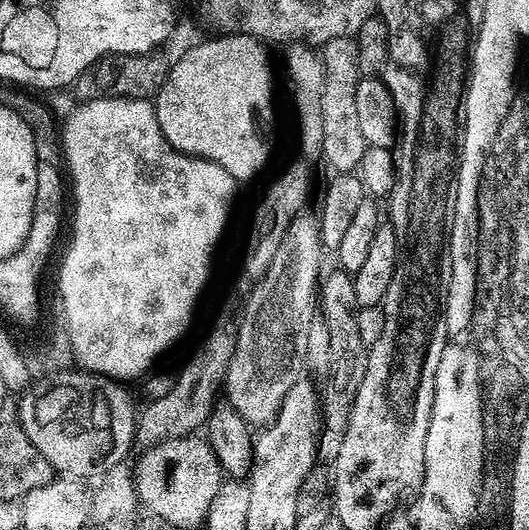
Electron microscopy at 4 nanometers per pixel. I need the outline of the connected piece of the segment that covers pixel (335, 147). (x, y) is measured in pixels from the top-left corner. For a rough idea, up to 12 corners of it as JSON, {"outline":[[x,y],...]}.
{"outline":[[356,41],[319,48],[320,159],[352,173],[366,146],[352,113]]}

